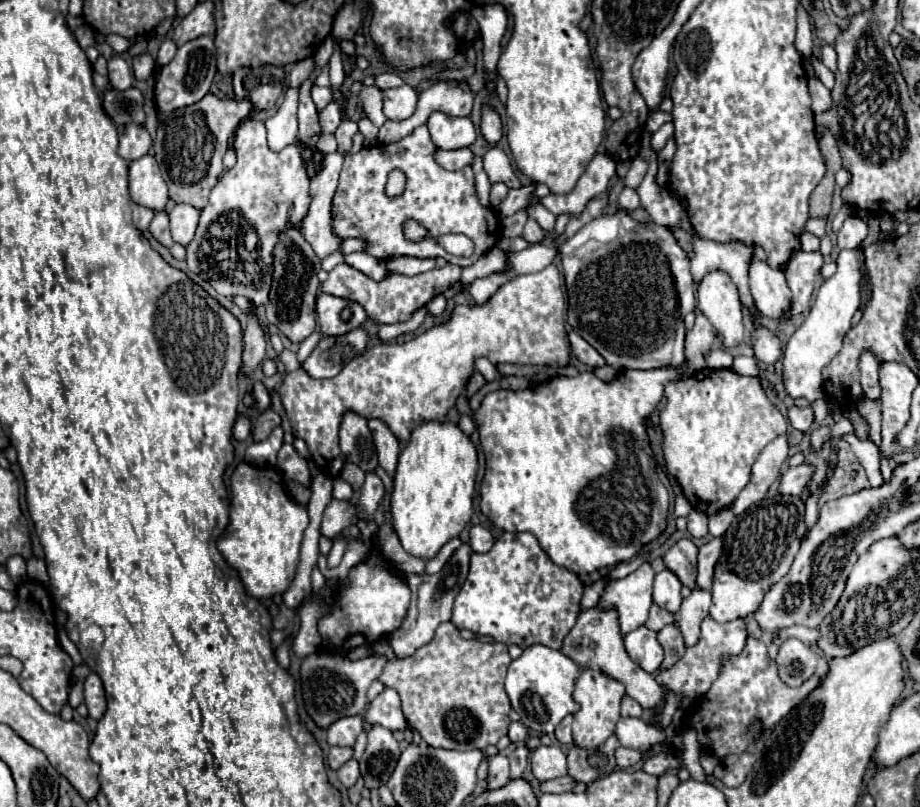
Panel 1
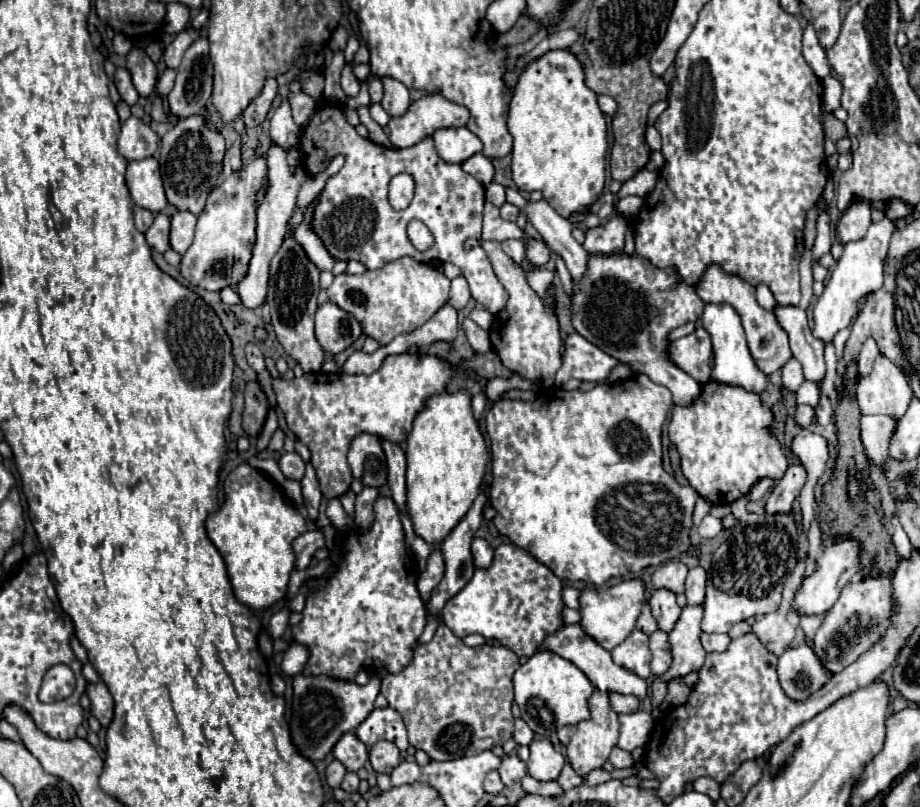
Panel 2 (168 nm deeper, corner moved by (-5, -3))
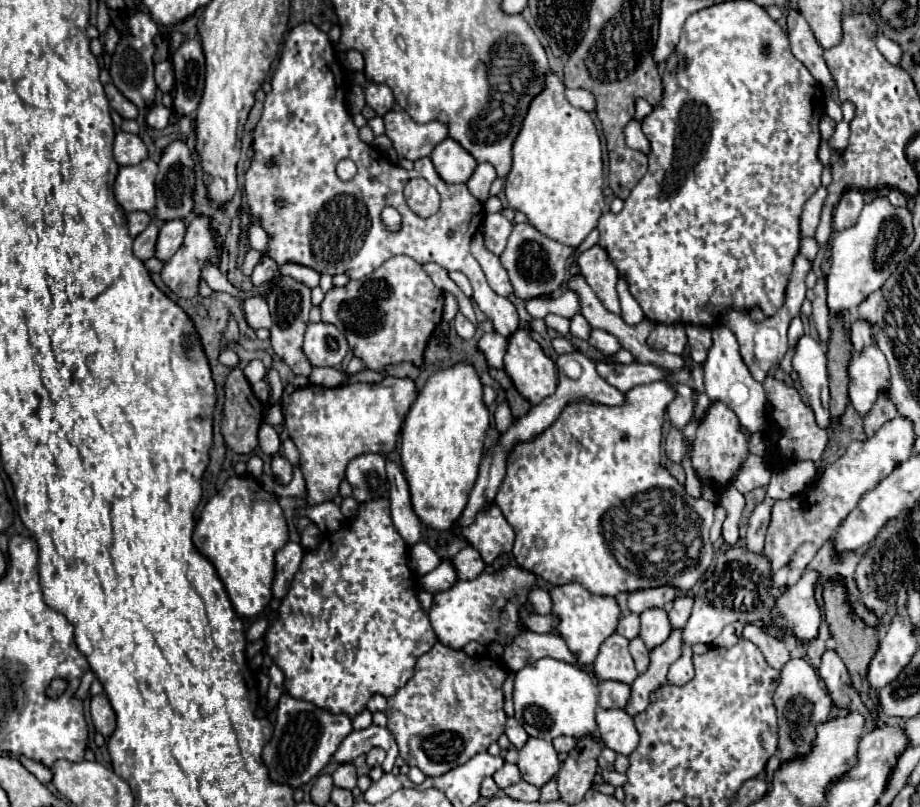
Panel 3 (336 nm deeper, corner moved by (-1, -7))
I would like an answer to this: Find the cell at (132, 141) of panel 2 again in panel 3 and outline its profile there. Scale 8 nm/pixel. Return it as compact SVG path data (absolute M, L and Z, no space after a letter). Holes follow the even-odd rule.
M118 131L113 143L113 157L118 165L138 165L148 157L148 149L138 135Z

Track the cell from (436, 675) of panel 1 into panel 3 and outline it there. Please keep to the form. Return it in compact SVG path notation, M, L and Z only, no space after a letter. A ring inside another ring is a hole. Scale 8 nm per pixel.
M436 643L418 657L414 677L388 697L388 729L394 733L400 757L426 775L442 775L476 753L486 751L506 729L502 685L508 677L504 665L488 657L470 657L462 649Z

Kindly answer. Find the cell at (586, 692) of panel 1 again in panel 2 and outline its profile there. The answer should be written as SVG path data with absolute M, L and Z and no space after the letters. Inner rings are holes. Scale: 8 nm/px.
M594 691L594 695L590 697L590 711L592 711L590 721L578 723L578 729L576 729L574 737L572 737L572 741L568 743L568 761L570 761L572 769L580 777L586 777L592 769L602 767L606 763L608 755L610 755L610 749L618 741L618 727L620 727L620 723L618 723L618 715L610 709L608 693Z

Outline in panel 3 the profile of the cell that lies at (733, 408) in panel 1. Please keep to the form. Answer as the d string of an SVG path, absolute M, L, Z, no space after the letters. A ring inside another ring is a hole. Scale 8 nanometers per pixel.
M714 401L704 419L698 425L696 437L692 441L692 445L686 445L684 433L680 429L670 427L670 433L666 437L666 457L672 461L682 461L686 455L692 463L692 469L696 471L698 479L706 485L712 483L712 487L718 493L724 493L726 487L732 483L732 479L736 477L736 473L740 471L740 467L746 463L750 451L748 451L748 435L742 431L738 417L734 417L734 411L728 405L722 405L722 401Z

